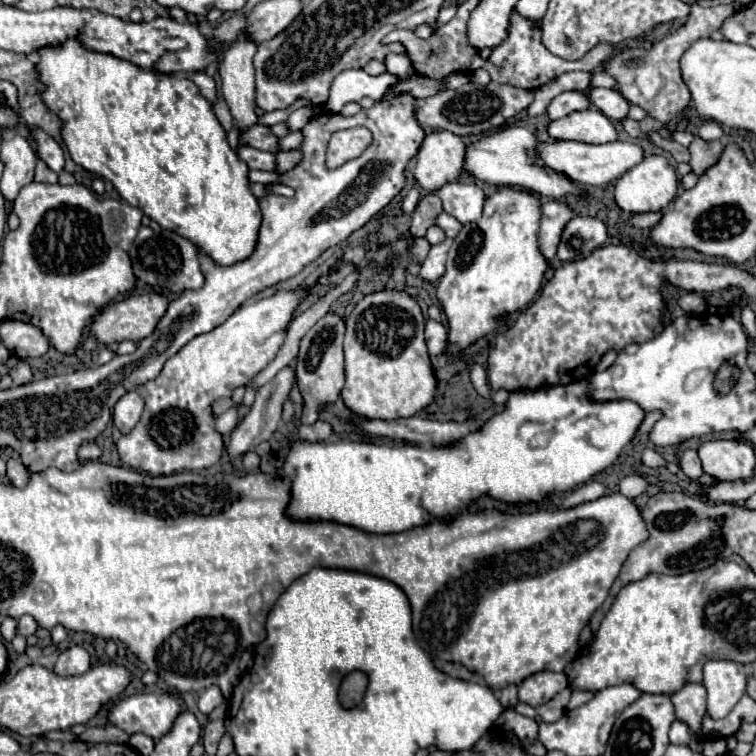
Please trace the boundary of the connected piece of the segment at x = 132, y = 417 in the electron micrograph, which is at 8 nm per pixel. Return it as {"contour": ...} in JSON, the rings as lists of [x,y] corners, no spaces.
{"contour":[[[136,390],[126,392],[114,406],[114,426],[126,434],[134,428],[134,424],[138,422],[140,414],[144,410],[144,400],[140,398],[140,394]]]}

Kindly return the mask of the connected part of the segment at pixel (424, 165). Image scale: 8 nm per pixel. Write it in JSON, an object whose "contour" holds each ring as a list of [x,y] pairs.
{"contour":[[[448,130],[426,134],[416,158],[416,180],[428,192],[438,190],[446,182],[454,182],[462,172],[464,138]]]}

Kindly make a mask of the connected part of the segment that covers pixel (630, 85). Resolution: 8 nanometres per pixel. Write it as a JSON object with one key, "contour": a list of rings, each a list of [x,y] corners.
{"contour":[[[732,2],[732,4],[720,4],[720,6],[710,6],[710,8],[702,8],[698,4],[692,6],[690,10],[690,18],[688,22],[672,32],[670,36],[666,36],[664,40],[656,42],[650,50],[644,50],[640,46],[636,48],[622,48],[616,54],[612,54],[604,64],[602,70],[612,76],[616,80],[616,90],[630,102],[636,104],[640,108],[644,108],[652,118],[660,120],[662,124],[666,124],[668,120],[672,120],[678,112],[682,112],[688,102],[690,102],[690,92],[686,88],[686,84],[682,82],[680,76],[680,56],[684,54],[686,46],[690,46],[694,40],[702,38],[702,36],[710,36],[712,32],[720,30],[722,22],[736,14],[738,10],[742,10],[744,4],[740,2]]]}

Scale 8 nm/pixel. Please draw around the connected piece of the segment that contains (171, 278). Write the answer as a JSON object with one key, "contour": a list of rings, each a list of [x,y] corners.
{"contour":[[[142,226],[138,230],[136,240],[132,242],[132,246],[128,250],[128,256],[130,256],[136,278],[144,280],[150,286],[156,284],[160,288],[168,288],[170,292],[198,290],[204,286],[204,276],[200,272],[196,246],[190,240],[186,240],[174,232],[168,232],[168,230],[154,232],[152,228]]]}

